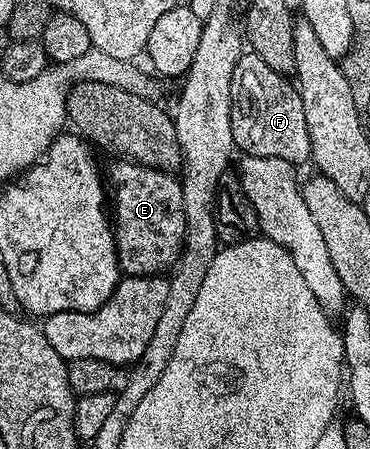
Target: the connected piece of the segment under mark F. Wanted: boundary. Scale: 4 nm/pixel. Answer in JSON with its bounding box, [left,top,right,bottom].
[230,53,313,165]

